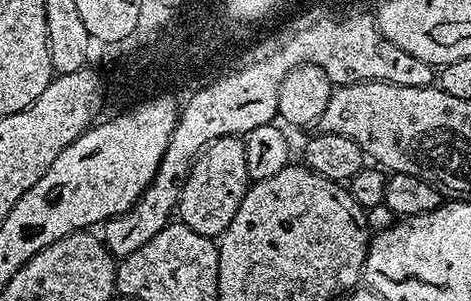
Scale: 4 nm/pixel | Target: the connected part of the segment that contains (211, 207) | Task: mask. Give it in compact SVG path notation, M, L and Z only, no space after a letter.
M236 135L216 139L214 143L206 146L189 168L189 176L181 190L181 199L177 203L176 214L180 222L195 229L195 233L220 237L227 229L227 225L231 225L231 217L235 217L250 186L244 142Z

